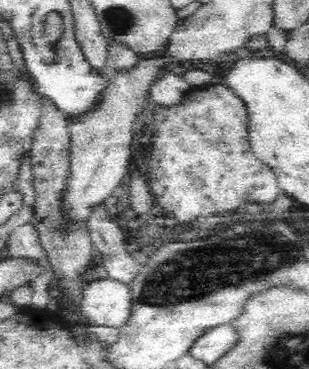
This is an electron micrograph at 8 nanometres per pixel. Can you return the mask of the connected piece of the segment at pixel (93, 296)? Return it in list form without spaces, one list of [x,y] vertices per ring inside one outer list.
[[[111,279],[86,283],[79,310],[96,326],[122,328],[133,311],[130,287]]]

